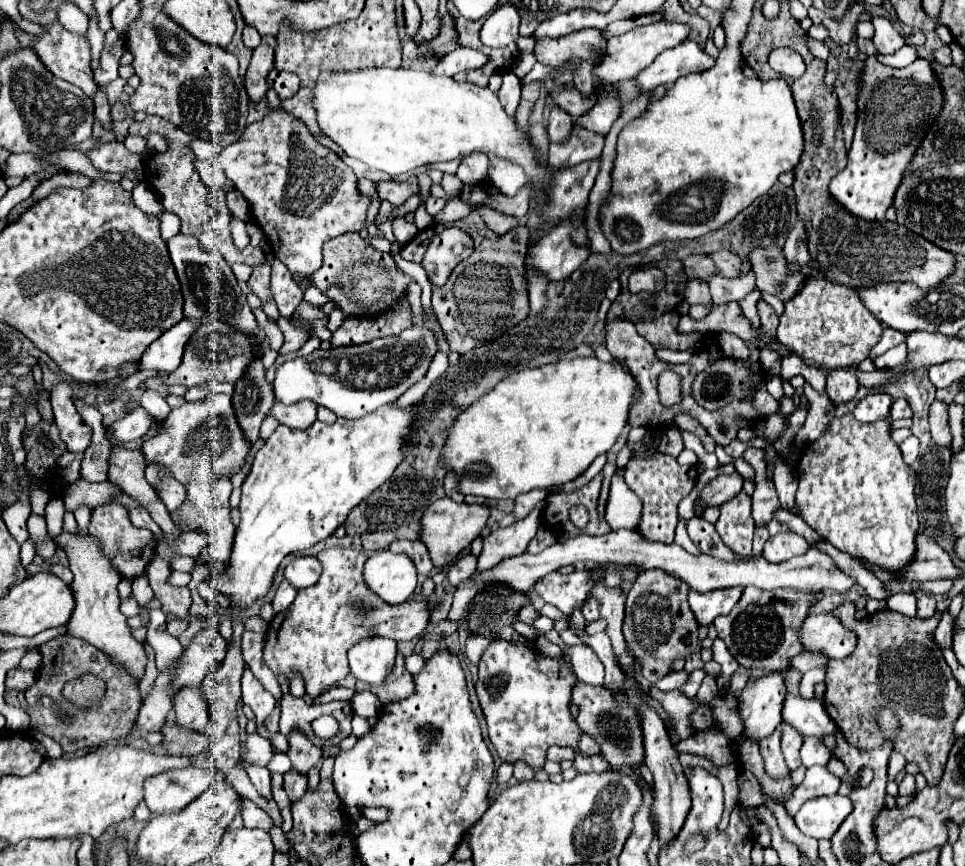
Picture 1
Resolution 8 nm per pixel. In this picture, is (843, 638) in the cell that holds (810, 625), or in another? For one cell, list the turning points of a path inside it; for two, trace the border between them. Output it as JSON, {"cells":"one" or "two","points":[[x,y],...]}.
{"cells":"one","points":[[827,629]]}

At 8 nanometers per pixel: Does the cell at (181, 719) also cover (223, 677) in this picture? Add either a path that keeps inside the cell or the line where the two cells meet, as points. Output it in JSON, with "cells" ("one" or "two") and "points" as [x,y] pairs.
{"cells":"two","points":[[200,686],[200,690],[202,690],[201,695],[206,699],[209,712],[209,722],[205,733]]}

